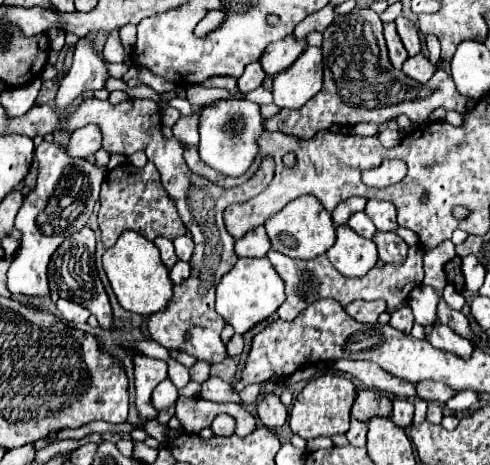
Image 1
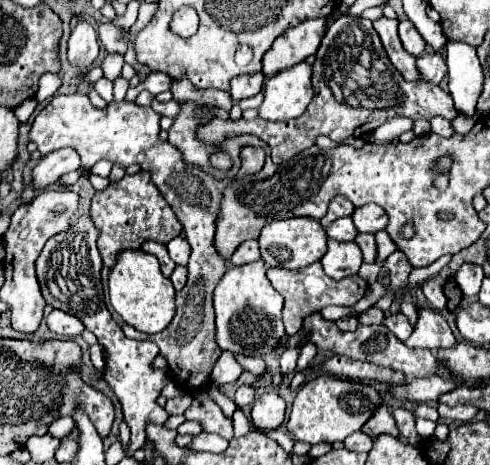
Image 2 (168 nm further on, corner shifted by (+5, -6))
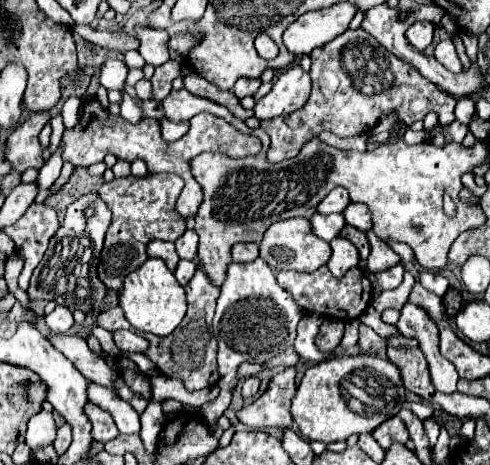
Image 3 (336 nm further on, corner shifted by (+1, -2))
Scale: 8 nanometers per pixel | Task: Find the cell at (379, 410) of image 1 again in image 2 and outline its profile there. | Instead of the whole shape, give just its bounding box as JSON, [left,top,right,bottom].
[361,405,399,437]

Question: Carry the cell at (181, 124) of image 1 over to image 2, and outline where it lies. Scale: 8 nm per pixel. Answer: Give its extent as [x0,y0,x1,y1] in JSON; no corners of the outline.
[197,17,457,163]

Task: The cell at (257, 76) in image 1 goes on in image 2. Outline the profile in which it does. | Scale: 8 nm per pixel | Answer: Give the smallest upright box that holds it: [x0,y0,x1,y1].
[231,71,265,101]

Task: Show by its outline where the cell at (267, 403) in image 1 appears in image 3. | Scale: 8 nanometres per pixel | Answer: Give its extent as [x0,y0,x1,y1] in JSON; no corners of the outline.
[237,367,295,429]

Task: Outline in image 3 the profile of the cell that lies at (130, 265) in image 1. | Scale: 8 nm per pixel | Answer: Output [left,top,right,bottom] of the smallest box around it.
[119,259,187,337]

